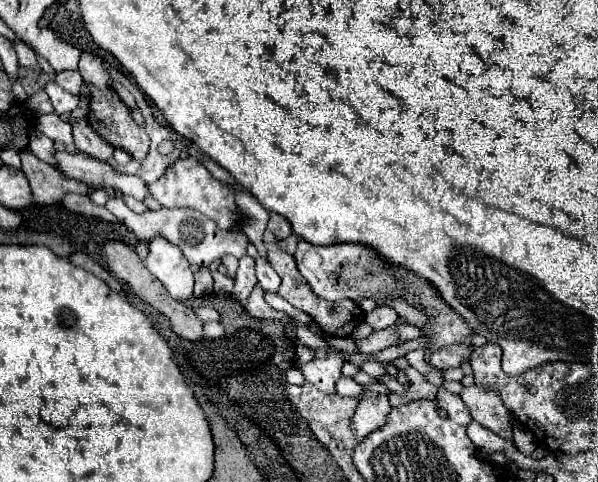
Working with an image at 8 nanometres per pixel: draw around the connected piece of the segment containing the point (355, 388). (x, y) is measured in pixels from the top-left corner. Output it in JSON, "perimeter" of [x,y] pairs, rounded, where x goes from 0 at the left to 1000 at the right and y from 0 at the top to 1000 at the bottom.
{"perimeter":[[[570,780],[562,795],[562,811],[574,822],[590,822],[605,815],[607,803],[589,784]]]}

